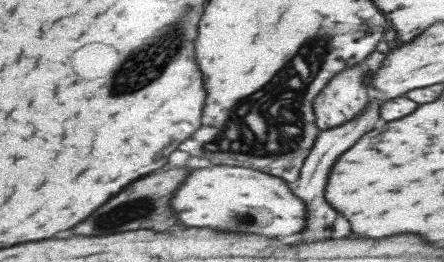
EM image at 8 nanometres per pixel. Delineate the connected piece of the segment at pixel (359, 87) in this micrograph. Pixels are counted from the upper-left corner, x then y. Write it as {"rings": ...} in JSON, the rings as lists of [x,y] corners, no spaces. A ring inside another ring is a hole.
{"rings":[[[359,66],[339,72],[327,86],[315,96],[313,112],[319,130],[341,126],[367,108],[365,72]]]}

